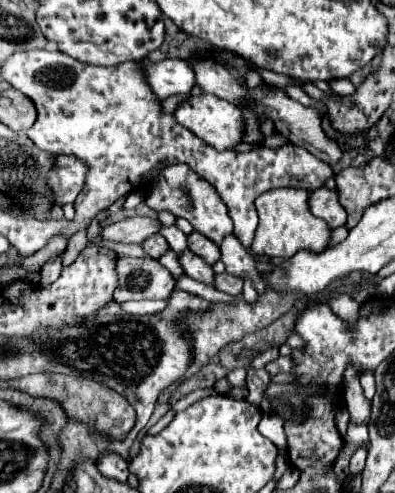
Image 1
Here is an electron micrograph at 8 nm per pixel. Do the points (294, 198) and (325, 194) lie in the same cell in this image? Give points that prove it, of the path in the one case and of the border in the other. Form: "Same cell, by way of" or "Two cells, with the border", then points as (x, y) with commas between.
Two cells, with the border (310, 194), (308, 204), (311, 213), (315, 217), (325, 220), (326, 224), (332, 230)

